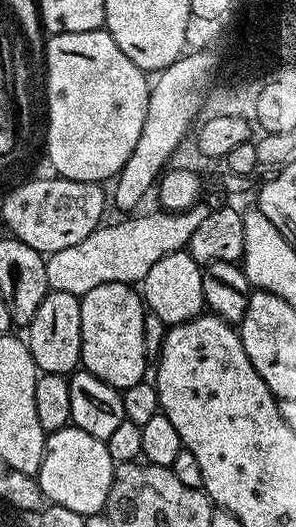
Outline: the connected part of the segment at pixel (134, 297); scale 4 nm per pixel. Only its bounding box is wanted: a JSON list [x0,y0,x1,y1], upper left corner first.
[80,282,148,392]

